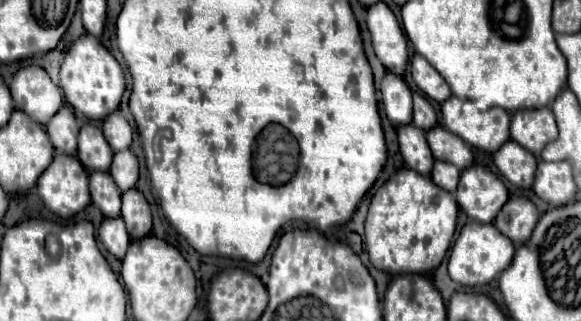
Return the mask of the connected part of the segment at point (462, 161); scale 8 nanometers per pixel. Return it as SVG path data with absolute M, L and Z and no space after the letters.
M438 125L432 131L426 131L426 139L428 139L428 145L432 147L434 159L452 163L460 169L466 169L474 163L470 147L458 135L452 135L444 127Z

